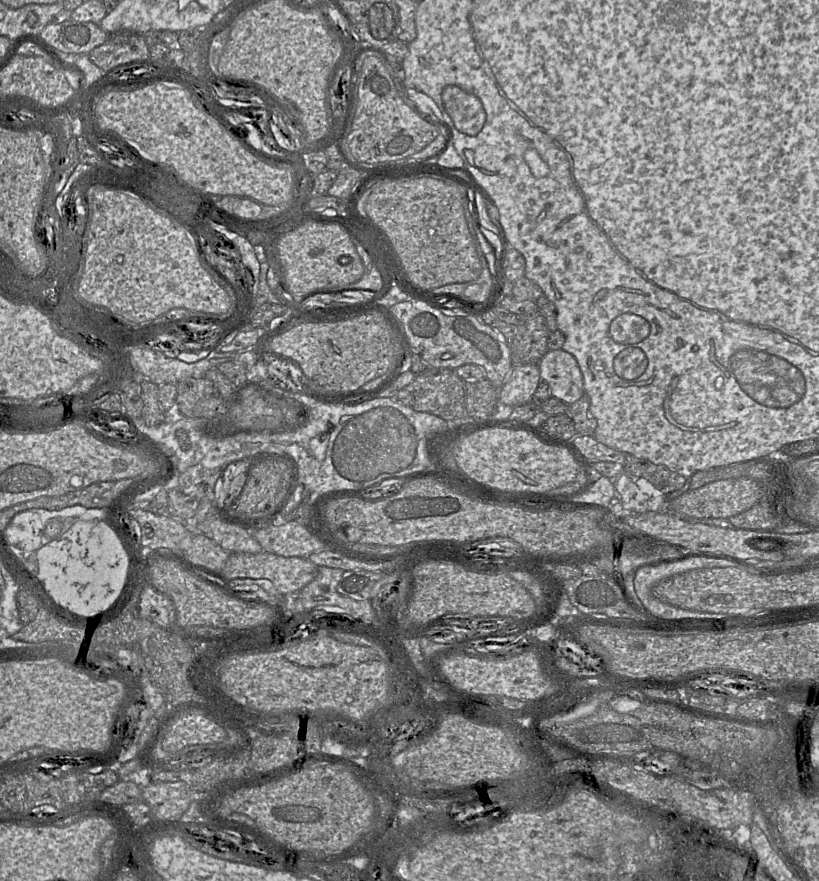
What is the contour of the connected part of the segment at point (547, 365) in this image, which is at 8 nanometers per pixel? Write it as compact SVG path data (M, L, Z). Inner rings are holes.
M564 349L549 350L538 363L541 374L541 382L546 382L550 387L552 397L562 400L567 405L571 405L585 395L583 375L575 357Z

